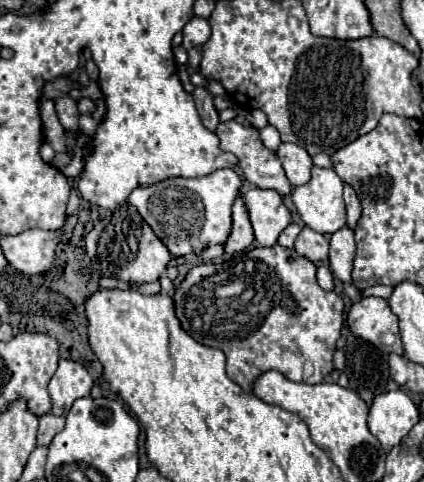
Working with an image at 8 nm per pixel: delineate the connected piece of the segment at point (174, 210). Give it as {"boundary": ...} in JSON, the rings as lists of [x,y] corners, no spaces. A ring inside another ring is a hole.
{"boundary":[[[223,168],[219,172],[213,172],[211,176],[201,178],[169,178],[163,182],[157,182],[147,188],[137,188],[131,192],[129,202],[139,210],[143,220],[153,228],[153,232],[167,244],[169,252],[173,256],[187,256],[195,254],[207,244],[223,244],[231,232],[231,204],[237,198],[241,188],[239,176],[231,168]]]}

